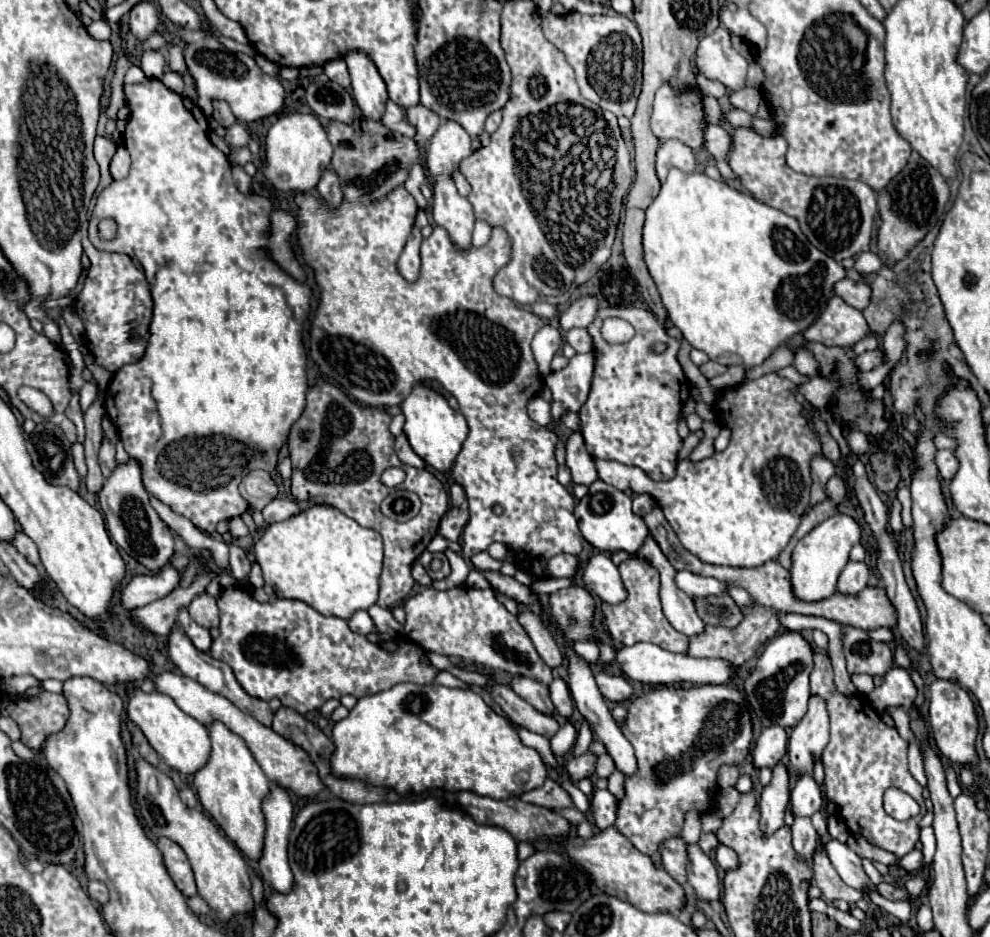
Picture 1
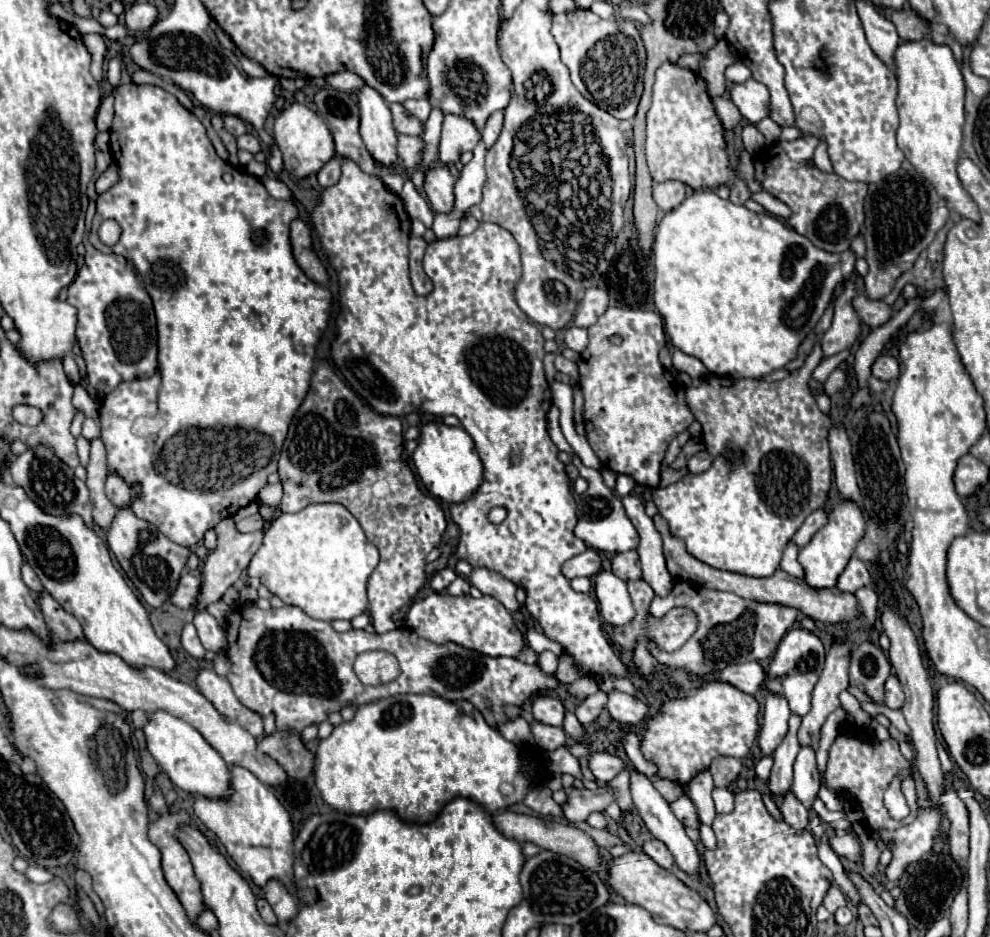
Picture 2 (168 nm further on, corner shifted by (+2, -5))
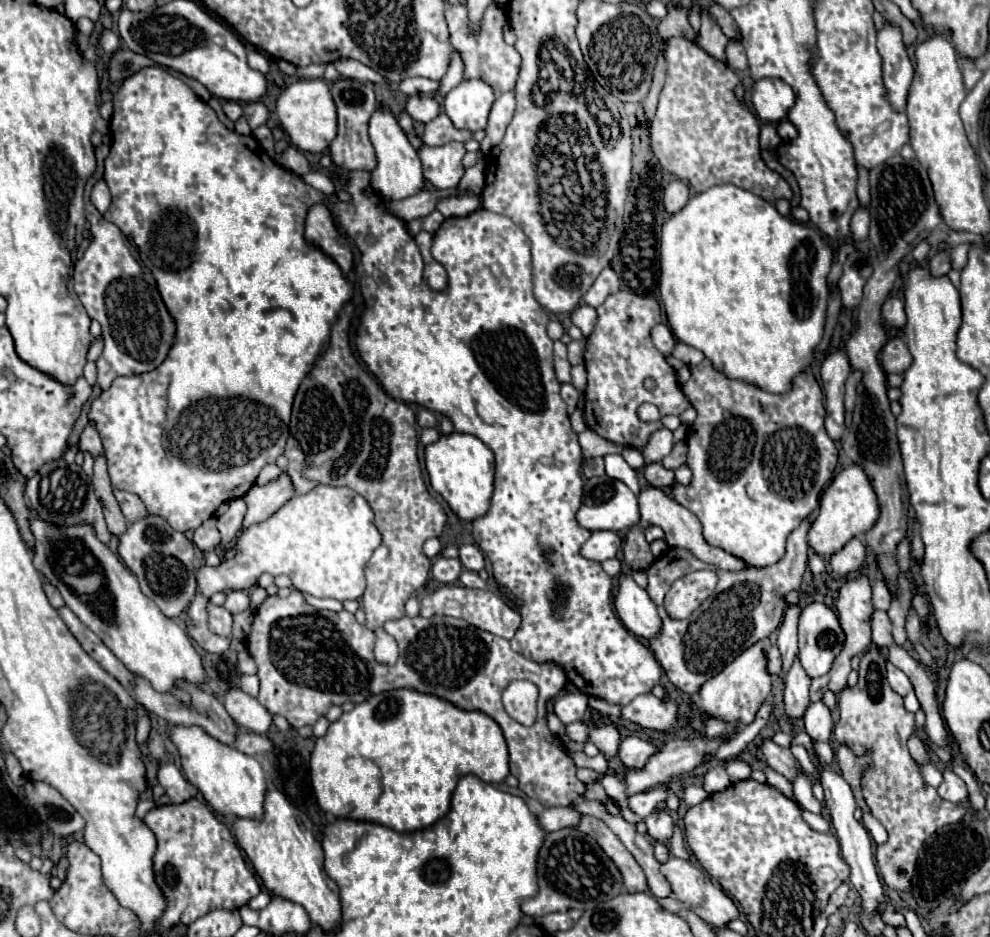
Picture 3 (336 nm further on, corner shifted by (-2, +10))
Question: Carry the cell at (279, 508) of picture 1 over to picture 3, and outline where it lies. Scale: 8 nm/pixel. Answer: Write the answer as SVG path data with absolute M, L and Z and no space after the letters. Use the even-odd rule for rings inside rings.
M242 497L232 499L228 505L230 505L228 511L218 517L218 531L222 535L222 545L228 545L236 539L236 533L240 533L242 519L246 513L246 503Z

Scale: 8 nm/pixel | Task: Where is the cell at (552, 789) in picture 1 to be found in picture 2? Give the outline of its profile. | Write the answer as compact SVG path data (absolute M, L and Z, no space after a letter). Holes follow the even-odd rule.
M600 786L598 790L576 790L576 788L568 788L566 792L566 802L560 804L566 820L570 822L582 822L588 818L590 812L596 810L604 810L610 802L614 800L612 792L604 786Z

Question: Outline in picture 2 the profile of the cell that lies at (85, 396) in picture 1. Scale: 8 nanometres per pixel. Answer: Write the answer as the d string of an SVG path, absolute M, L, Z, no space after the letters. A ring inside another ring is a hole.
M86 418L84 424L82 424L82 436L84 436L86 440L98 438L98 436L100 436L100 426L98 426L92 418Z

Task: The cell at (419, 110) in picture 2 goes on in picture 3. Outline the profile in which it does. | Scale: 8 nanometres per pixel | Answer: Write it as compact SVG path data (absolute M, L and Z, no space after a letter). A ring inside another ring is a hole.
M408 77L404 81L398 83L398 91L412 97L412 95L428 95L428 93L434 93L440 85L432 79L426 79L426 77Z

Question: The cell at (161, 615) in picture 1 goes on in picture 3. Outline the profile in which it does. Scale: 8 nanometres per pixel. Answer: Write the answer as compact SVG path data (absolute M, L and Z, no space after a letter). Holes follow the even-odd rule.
M286 471L280 473L278 479L266 483L266 485L254 485L246 495L244 501L248 505L246 517L244 517L244 529L252 523L266 521L272 513L276 513L290 497L294 495L292 481Z

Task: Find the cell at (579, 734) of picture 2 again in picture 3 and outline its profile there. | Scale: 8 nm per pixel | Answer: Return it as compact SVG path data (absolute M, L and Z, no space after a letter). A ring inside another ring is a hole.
M590 723L590 741L606 757L606 761L618 757L620 733L612 723Z

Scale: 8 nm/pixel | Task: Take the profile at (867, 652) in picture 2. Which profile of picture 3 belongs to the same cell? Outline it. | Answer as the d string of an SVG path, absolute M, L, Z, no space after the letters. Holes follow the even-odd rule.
M876 645L868 649L860 659L856 687L848 687L838 695L840 721L834 727L838 745L846 745L854 755L870 753L872 763L862 773L862 793L870 807L870 813L884 825L888 839L876 847L876 865L882 881L898 891L912 889L916 873L916 859L922 843L940 827L960 823L968 809L962 803L944 801L934 787L926 785L920 767L908 753L906 741L916 733L914 713L904 709L902 697L886 681L886 659Z

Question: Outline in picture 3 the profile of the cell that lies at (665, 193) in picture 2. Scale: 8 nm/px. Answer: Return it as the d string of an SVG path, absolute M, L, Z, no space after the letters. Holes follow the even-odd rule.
M674 179L668 183L666 191L664 191L664 207L670 215L678 213L690 199L690 189L686 183L682 183L680 179Z

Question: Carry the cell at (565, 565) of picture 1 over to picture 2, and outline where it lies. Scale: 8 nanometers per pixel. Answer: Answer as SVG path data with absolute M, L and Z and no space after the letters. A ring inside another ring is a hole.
M588 548L586 552L570 558L568 562L562 564L562 574L572 580L576 576L594 576L602 568L602 558L596 550Z

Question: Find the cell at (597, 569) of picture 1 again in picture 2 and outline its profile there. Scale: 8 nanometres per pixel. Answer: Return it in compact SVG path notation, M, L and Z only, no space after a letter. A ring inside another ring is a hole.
M600 570L594 578L594 592L600 604L600 614L612 626L624 626L634 618L634 608L626 590L626 582L612 570Z

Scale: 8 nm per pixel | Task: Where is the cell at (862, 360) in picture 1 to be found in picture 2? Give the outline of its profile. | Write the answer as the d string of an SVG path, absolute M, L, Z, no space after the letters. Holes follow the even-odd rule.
M880 354L874 364L872 364L872 374L880 380L896 380L900 376L900 368L898 368L898 360L892 358L892 356L886 356L886 354Z

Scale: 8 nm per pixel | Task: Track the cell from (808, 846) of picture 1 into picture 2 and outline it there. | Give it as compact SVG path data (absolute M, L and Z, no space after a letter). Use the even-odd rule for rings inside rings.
M786 794L786 796L782 798L780 812L782 812L786 824L796 830L796 834L806 832L806 826L808 826L808 822L810 822L810 814L808 814L808 810L806 810L792 794Z

